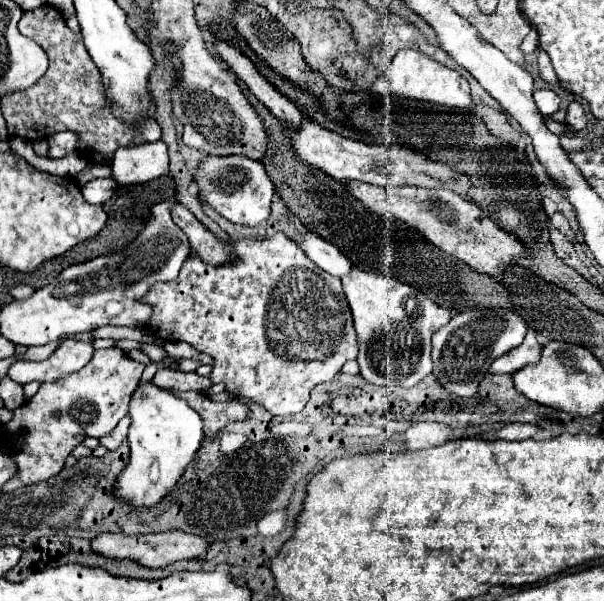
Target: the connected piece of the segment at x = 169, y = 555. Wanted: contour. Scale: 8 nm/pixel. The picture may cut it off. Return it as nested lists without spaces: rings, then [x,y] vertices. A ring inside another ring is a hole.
[[[170,530],[164,534],[122,534],[122,532],[104,532],[98,538],[92,540],[92,548],[108,558],[132,558],[142,566],[148,568],[164,568],[178,560],[188,558],[204,558],[204,554],[210,550],[212,542],[208,538],[200,538],[194,534],[184,534],[182,530]]]

